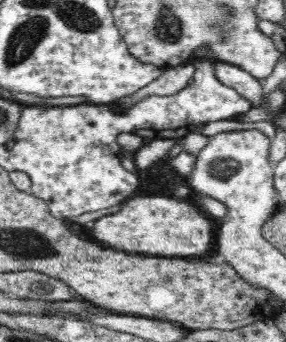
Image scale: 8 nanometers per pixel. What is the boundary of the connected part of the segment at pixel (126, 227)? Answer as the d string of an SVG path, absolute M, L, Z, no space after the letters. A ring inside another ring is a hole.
M134 197L124 203L124 209L118 215L102 217L90 227L94 227L92 233L98 241L114 250L142 256L198 259L208 255L216 245L216 227L208 215L202 215L194 203L188 205L170 197Z

